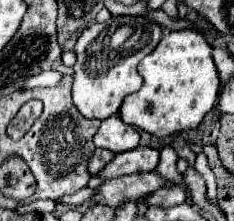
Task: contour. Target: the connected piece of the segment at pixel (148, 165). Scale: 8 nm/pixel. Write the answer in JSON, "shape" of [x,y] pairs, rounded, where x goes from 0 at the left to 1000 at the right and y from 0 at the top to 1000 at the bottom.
{"shape":[[[573,670],[521,697],[496,697],[453,760],[436,760],[410,796],[436,814],[538,796],[538,787],[581,787],[581,778],[650,778],[675,742],[675,688],[650,670]]]}

